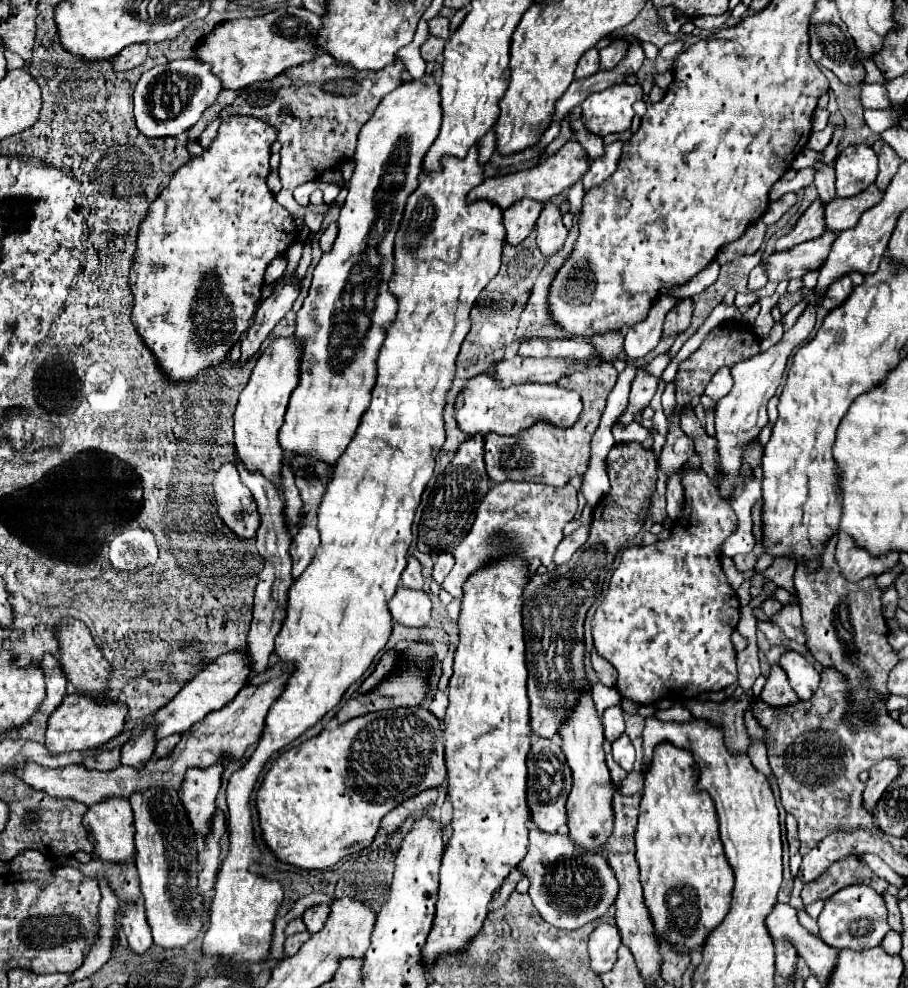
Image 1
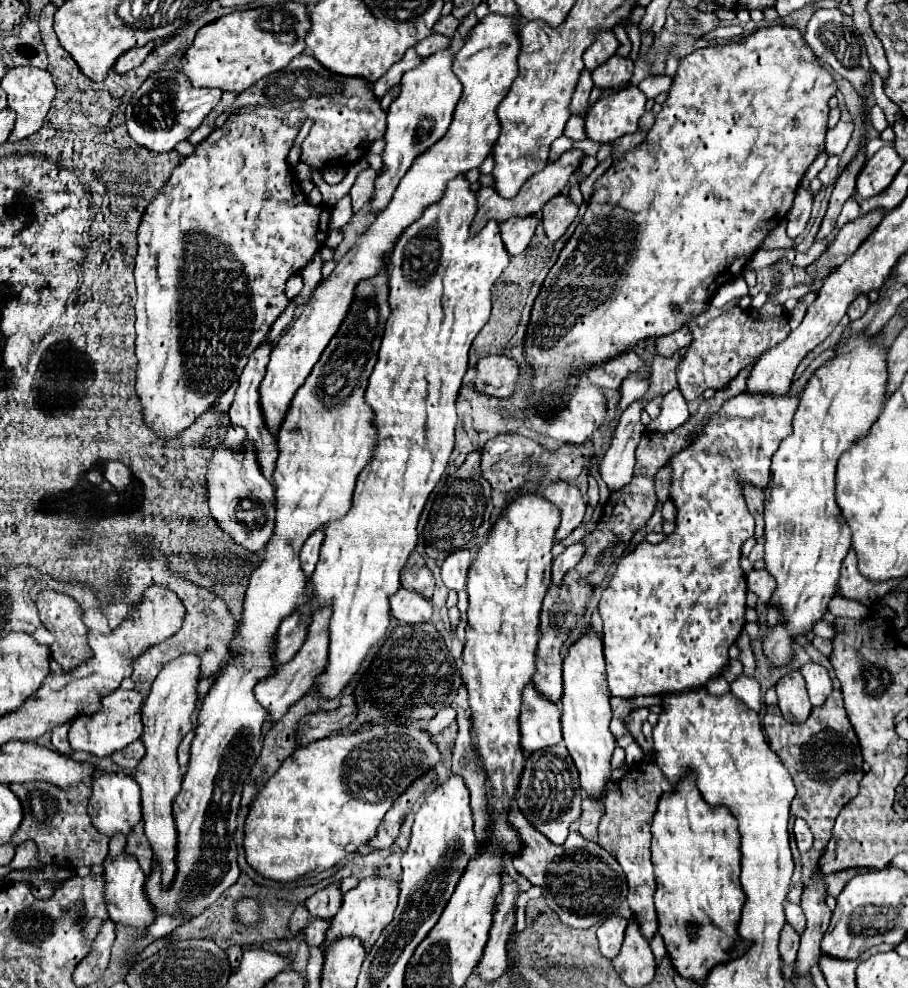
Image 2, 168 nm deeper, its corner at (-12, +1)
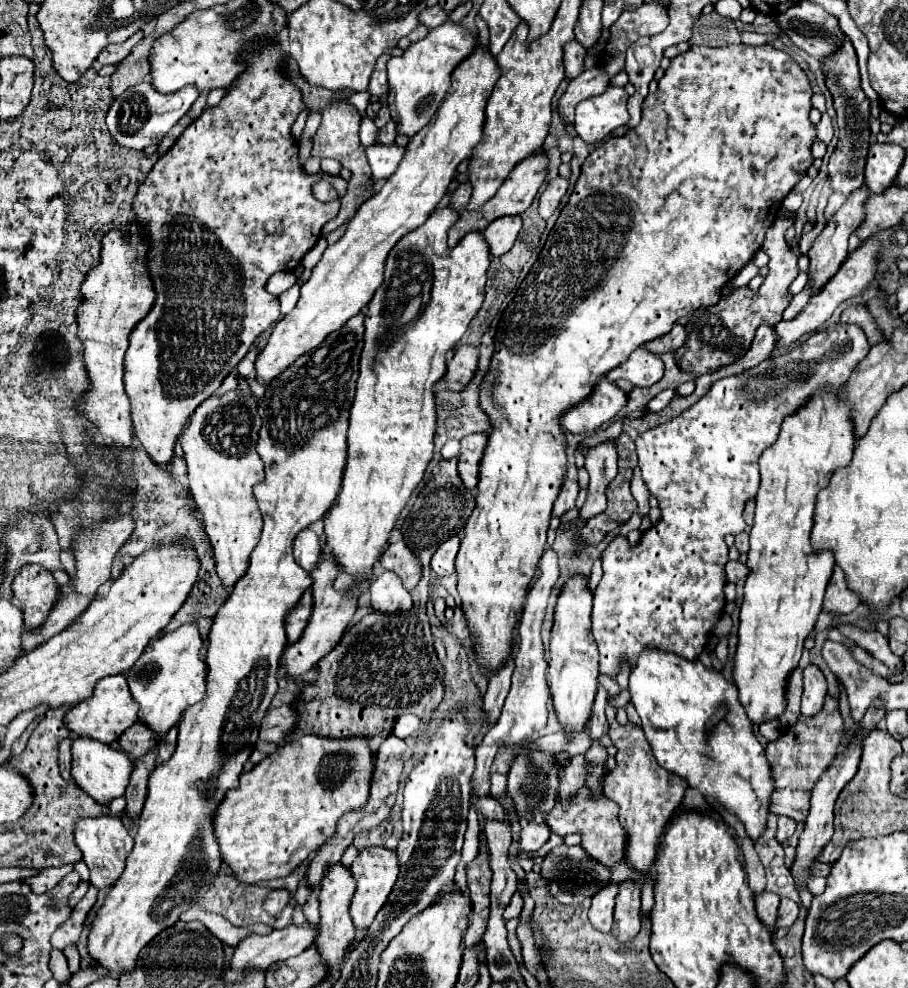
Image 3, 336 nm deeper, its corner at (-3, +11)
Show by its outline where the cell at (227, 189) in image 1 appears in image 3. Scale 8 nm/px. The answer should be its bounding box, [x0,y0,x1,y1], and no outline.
[125,40,347,464]

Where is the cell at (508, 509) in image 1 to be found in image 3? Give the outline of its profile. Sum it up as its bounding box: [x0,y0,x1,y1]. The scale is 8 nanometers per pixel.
[553,480,579,518]

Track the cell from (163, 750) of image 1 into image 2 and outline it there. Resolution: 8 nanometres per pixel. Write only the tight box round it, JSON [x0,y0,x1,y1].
[178,732,194,772]

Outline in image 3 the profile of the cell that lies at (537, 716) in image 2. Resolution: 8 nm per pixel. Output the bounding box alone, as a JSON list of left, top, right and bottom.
[473,548,559,796]

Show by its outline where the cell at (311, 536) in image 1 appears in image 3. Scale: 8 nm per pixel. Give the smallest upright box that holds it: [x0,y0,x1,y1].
[293,528,321,570]

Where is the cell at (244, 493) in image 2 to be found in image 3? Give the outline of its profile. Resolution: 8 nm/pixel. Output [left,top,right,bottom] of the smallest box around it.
[181,390,263,586]

